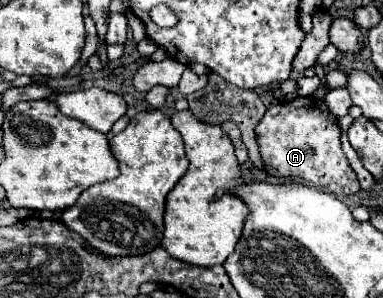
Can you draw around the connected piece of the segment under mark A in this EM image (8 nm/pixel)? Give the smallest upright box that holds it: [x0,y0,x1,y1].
[255,96,359,198]

